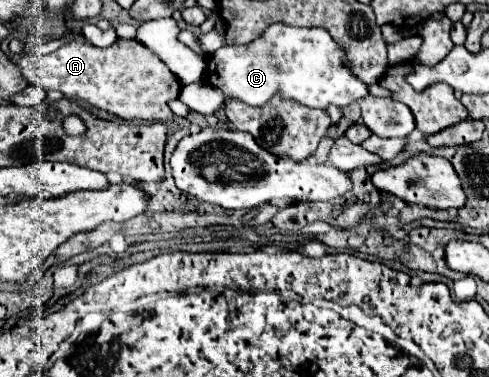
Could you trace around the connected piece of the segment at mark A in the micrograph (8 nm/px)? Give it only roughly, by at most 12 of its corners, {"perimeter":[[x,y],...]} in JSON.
{"perimeter":[[72,39],[16,67],[124,121],[174,117],[180,83],[142,43]]}

